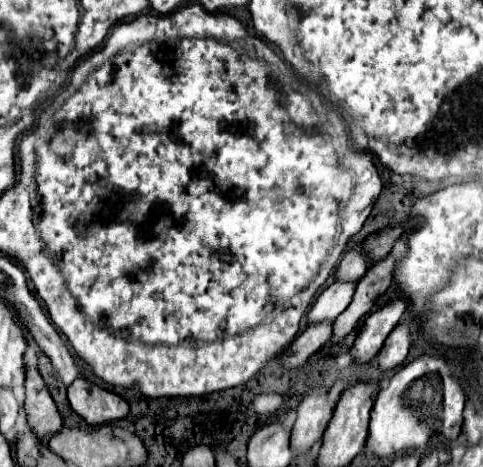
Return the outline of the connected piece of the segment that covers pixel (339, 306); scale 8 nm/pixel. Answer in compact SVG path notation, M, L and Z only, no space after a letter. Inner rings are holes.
M335 282L329 288L325 288L315 300L313 308L309 310L309 322L337 318L349 306L355 294L355 286L357 282Z

